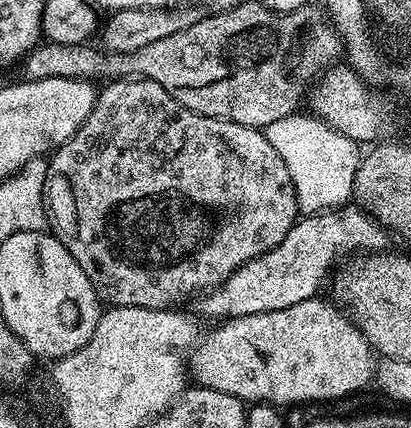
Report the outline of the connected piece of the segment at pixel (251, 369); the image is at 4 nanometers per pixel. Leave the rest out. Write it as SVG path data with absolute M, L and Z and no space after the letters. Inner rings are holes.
M307 299L289 308L223 320L215 326L216 330L209 335L207 332L191 352L191 378L193 375L199 386L230 393L246 403L263 402L275 407L332 401L362 388L375 378L374 350L351 318L337 304L323 299Z

